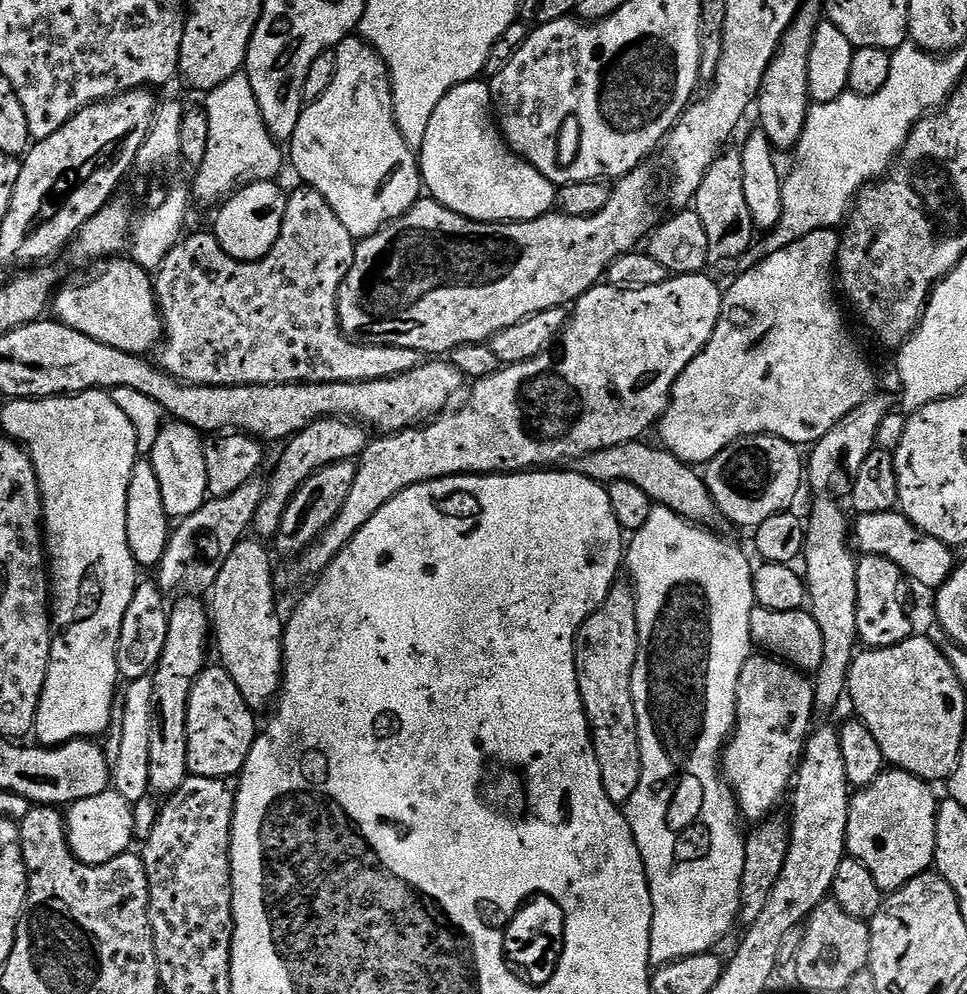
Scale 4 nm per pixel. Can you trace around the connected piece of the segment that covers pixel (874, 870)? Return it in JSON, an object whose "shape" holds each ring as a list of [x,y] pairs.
{"shape":[[[885,770],[870,786],[859,789],[848,801],[848,821],[846,822],[846,852],[851,859],[862,862],[862,866],[866,866],[866,870],[870,870],[870,874],[874,874],[874,882],[878,882],[881,892],[891,894],[899,890],[902,886],[906,886],[906,882],[910,882],[916,876],[929,871],[933,867],[936,859],[936,810],[938,807],[938,796],[931,792],[929,785],[925,781],[920,780],[917,776],[911,776],[909,772],[899,770]]]}

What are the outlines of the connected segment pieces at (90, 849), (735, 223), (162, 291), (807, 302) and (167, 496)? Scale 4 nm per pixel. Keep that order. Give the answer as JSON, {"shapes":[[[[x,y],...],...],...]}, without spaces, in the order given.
{"shapes":[[[[115,790],[94,794],[90,798],[82,798],[78,802],[67,805],[68,849],[83,864],[105,864],[125,855],[131,849],[128,847],[136,840],[133,807],[130,801]]],[[[721,151],[710,170],[706,170],[694,201],[694,211],[702,218],[702,226],[706,226],[708,262],[712,266],[738,259],[751,246],[754,233],[750,206],[746,206],[746,194],[742,190],[742,158],[739,151],[728,151]]],[[[307,186],[291,189],[288,192],[286,202],[286,218],[282,218],[282,230],[278,242],[270,250],[268,256],[263,256],[261,260],[235,260],[216,241],[215,235],[211,231],[196,232],[193,236],[185,235],[179,244],[175,244],[170,250],[170,254],[162,262],[162,266],[155,273],[154,287],[156,289],[156,305],[160,308],[160,318],[162,321],[162,343],[159,345],[160,360],[159,367],[169,376],[183,382],[188,386],[201,384],[211,388],[229,388],[230,386],[246,386],[247,384],[353,384],[354,382],[374,382],[375,380],[385,380],[406,374],[414,370],[422,363],[422,354],[418,350],[409,348],[381,348],[379,346],[365,346],[357,344],[356,341],[348,339],[340,331],[340,316],[337,314],[338,298],[340,297],[340,287],[350,274],[350,266],[354,262],[357,241],[342,226],[338,214],[330,210],[330,202],[322,198],[314,189]]],[[[831,228],[814,230],[814,234],[806,238],[796,240],[787,246],[780,246],[777,252],[770,253],[761,264],[756,264],[749,272],[742,273],[729,288],[726,288],[718,326],[708,345],[696,355],[690,366],[686,366],[686,370],[682,370],[682,374],[674,382],[671,401],[664,415],[660,417],[658,425],[660,440],[664,443],[661,445],[679,460],[683,460],[685,465],[707,465],[709,460],[713,460],[718,453],[726,450],[726,446],[730,446],[742,436],[777,436],[797,446],[811,446],[826,434],[830,434],[830,430],[834,430],[834,426],[842,422],[842,418],[846,418],[850,410],[854,410],[863,400],[867,400],[877,391],[876,376],[872,373],[867,358],[860,353],[859,346],[852,341],[852,336],[844,325],[844,316],[840,313],[839,306],[832,304],[832,284],[834,288],[834,269],[837,267],[836,256],[840,253],[840,241],[841,237]]],[[[179,422],[165,423],[158,434],[158,440],[154,442],[154,450],[150,459],[154,466],[154,474],[158,474],[158,486],[162,486],[162,506],[166,506],[166,514],[173,521],[185,520],[190,514],[194,514],[200,509],[205,500],[209,499],[204,445],[205,441],[202,439],[201,433],[191,428],[189,424]]]]}

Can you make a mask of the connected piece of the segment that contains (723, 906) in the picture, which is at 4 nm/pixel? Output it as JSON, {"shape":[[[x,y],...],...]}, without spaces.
{"shape":[[[663,506],[653,507],[650,518],[646,518],[646,526],[631,533],[626,544],[626,572],[632,575],[630,584],[636,594],[636,621],[640,639],[640,653],[636,655],[636,665],[632,671],[632,701],[638,718],[642,762],[642,778],[638,782],[638,790],[634,790],[634,794],[627,802],[626,815],[630,830],[634,834],[634,842],[638,842],[638,850],[646,866],[646,878],[652,895],[654,918],[650,934],[650,961],[656,966],[713,951],[717,947],[715,944],[731,930],[732,923],[734,925],[737,923],[740,914],[740,883],[746,836],[744,832],[740,833],[740,828],[736,825],[736,820],[738,821],[736,798],[722,775],[722,753],[724,745],[731,737],[732,729],[736,726],[738,678],[742,674],[742,666],[754,652],[750,634],[750,614],[753,608],[757,607],[752,585],[753,571],[754,564],[748,561],[747,554],[738,545],[715,536],[707,527],[683,520],[681,516]]]}

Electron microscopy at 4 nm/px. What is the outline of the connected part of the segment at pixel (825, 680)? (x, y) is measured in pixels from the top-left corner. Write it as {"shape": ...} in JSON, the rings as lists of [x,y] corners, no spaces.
{"shape":[[[820,498],[812,508],[812,521],[806,524],[802,575],[808,590],[807,603],[818,630],[822,630],[822,666],[814,674],[816,712],[832,712],[845,699],[848,691],[848,671],[858,648],[856,621],[856,561],[850,547],[850,520],[844,517],[837,501]]]}

